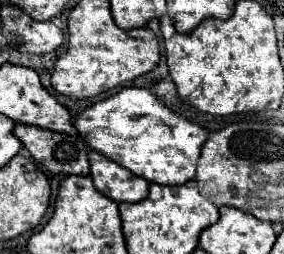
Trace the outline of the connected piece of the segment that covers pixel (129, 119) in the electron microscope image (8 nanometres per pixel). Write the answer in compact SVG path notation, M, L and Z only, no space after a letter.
M138 87L122 89L86 109L76 117L76 129L84 135L90 149L122 163L134 175L162 185L184 185L194 179L202 145L208 139L204 127L170 111L152 91Z

